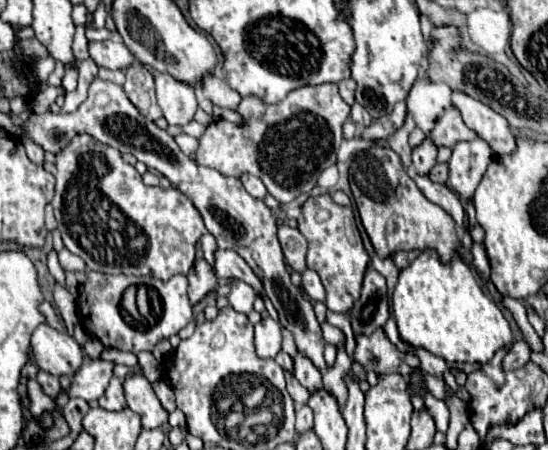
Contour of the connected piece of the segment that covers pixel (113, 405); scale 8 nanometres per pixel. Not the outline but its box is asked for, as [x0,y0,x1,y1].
[98,377,126,411]

